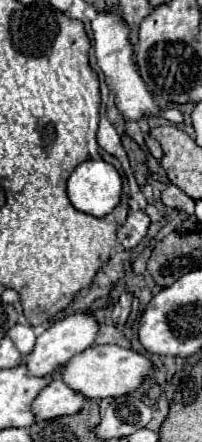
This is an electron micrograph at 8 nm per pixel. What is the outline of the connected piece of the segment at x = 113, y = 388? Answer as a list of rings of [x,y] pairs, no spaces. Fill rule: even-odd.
[[[91,346],[85,352],[71,358],[61,368],[61,378],[71,386],[73,390],[79,390],[87,398],[101,400],[101,398],[117,398],[123,394],[135,392],[145,378],[153,372],[153,362],[133,350],[121,348],[121,346]]]

